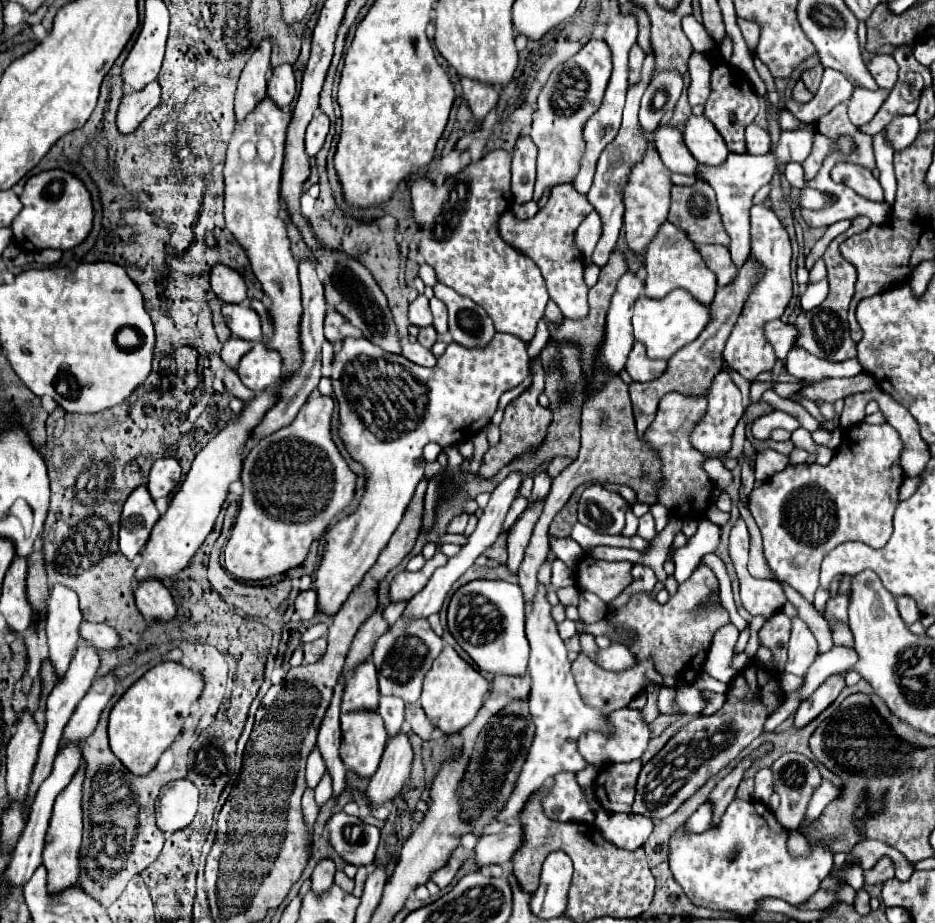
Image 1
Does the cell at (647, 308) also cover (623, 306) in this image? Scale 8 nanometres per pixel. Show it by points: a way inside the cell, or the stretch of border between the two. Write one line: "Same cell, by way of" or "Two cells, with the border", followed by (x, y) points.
Two cells, with the border (635, 342), (634, 329), (632, 328), (632, 314), (634, 311), (635, 301), (637, 301), (637, 299), (639, 299), (639, 297), (643, 295)

